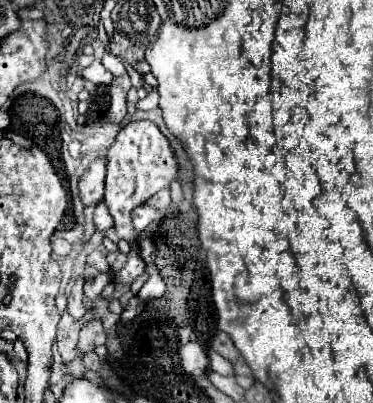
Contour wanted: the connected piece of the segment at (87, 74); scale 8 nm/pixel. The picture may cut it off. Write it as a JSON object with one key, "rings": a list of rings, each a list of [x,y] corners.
{"rings":[[[95,60],[93,64],[89,64],[83,70],[83,78],[91,80],[91,82],[97,82],[97,84],[111,84],[111,80],[113,80],[113,76],[103,68],[101,60]]]}

